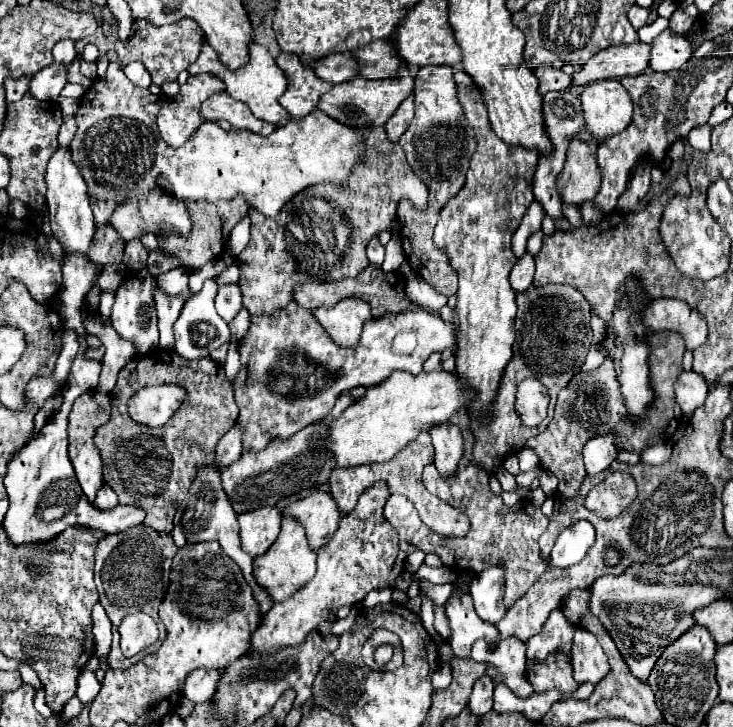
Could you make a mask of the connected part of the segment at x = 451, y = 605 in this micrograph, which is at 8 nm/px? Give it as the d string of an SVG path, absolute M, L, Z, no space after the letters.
M468 593L462 597L450 595L450 599L446 601L446 615L448 615L450 627L452 627L450 645L458 659L470 659L472 645L478 639L484 639L488 643L488 647L498 645L500 631L494 625L482 621L474 613L474 603Z

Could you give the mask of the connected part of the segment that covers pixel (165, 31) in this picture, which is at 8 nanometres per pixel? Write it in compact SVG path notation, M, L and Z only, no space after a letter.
M190 17L180 19L178 23L172 25L164 25L164 27L154 27L148 21L136 21L136 25L132 27L132 33L126 41L116 41L116 53L120 63L130 63L130 61L140 61L144 63L144 67L150 71L152 81L156 85L162 85L166 81L176 81L178 73L184 71L186 67L190 67L202 49L202 41L204 41L204 33L198 27L198 23Z

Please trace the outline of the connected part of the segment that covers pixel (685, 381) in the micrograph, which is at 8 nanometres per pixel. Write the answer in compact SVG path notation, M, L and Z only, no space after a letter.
M684 371L678 377L678 383L674 387L676 387L678 405L682 407L682 413L686 419L690 419L694 415L694 411L704 405L706 397L710 393L706 379L696 371Z

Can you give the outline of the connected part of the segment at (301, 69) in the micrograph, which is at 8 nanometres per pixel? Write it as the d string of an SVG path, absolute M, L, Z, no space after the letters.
M280 53L276 63L288 79L288 89L278 99L280 105L292 115L292 119L306 117L316 109L320 95L330 91L332 85L322 81L312 67L302 65L300 59L292 53Z

